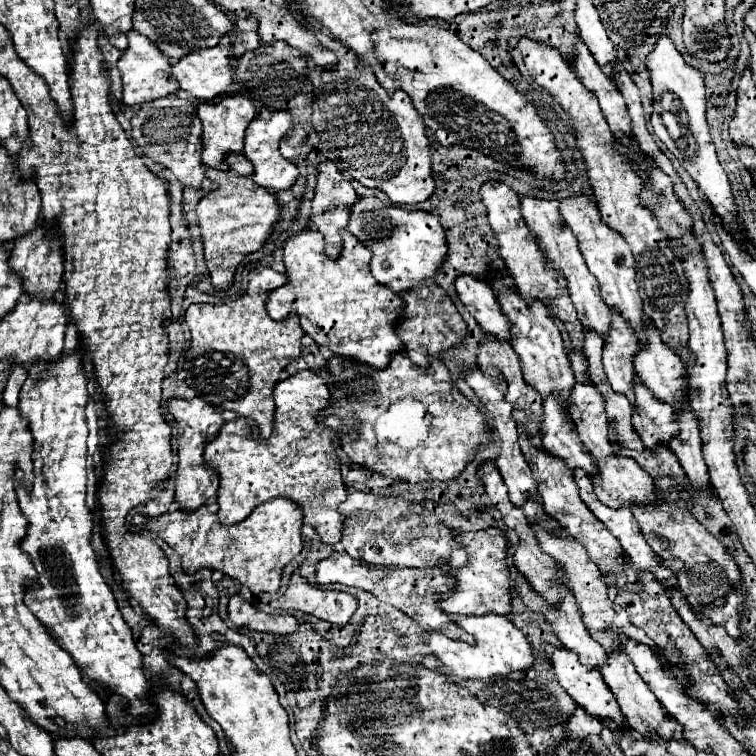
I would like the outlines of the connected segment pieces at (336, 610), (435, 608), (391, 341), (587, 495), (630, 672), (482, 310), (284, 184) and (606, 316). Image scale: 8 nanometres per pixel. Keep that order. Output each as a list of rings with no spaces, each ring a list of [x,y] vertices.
[[[292,578],[286,594],[272,602],[274,608],[294,608],[320,620],[344,626],[358,608],[358,600],[348,592],[320,590],[300,578]]]
[[[334,552],[330,558],[318,562],[316,578],[318,578],[318,584],[340,582],[340,584],[346,584],[346,586],[356,586],[356,588],[368,590],[378,600],[392,604],[394,608],[398,608],[400,612],[404,612],[406,616],[416,620],[422,628],[438,630],[438,632],[446,632],[446,628],[450,628],[448,630],[450,638],[474,642],[474,638],[470,638],[468,632],[464,632],[458,624],[454,624],[454,620],[446,612],[442,612],[442,608],[438,606],[438,600],[448,598],[448,592],[452,592],[454,586],[456,586],[456,578],[448,570],[442,570],[442,568],[428,568],[428,570],[420,570],[420,568],[376,568],[376,566],[366,566],[364,562],[358,562],[358,560],[350,558],[348,554]]]
[[[304,230],[284,242],[284,264],[288,268],[288,284],[284,284],[280,290],[274,290],[266,300],[266,310],[272,320],[286,320],[288,316],[298,314],[302,320],[302,330],[316,344],[332,346],[340,356],[368,364],[374,370],[386,368],[396,352],[404,352],[402,340],[396,336],[396,324],[404,308],[402,298],[374,280],[370,274],[370,250],[366,250],[366,246],[358,248],[356,242],[354,246],[344,248],[338,260],[330,260],[326,256],[324,236],[314,230]]]
[[[576,470],[576,472],[574,472],[574,480],[576,480],[578,488],[580,488],[580,498],[582,498],[582,500],[586,502],[586,506],[594,512],[594,516],[596,516],[600,522],[604,522],[604,524],[608,526],[608,530],[620,540],[620,544],[622,544],[622,548],[626,550],[630,562],[632,562],[638,570],[654,574],[654,578],[656,578],[664,588],[678,588],[678,580],[676,580],[676,576],[672,574],[672,570],[670,570],[668,566],[664,566],[662,562],[658,562],[658,556],[654,554],[654,550],[652,550],[652,548],[648,546],[648,542],[644,540],[638,522],[634,522],[634,514],[630,514],[630,508],[628,508],[628,506],[622,506],[622,508],[614,510],[614,508],[602,504],[602,502],[598,500],[598,496],[594,494],[594,486],[592,486],[590,478],[588,478],[582,470]]]
[[[616,650],[608,656],[608,666],[602,668],[602,678],[608,684],[608,688],[614,692],[622,714],[626,716],[626,724],[636,730],[642,736],[652,736],[656,734],[658,738],[664,738],[664,742],[668,742],[670,738],[678,738],[678,742],[684,742],[684,734],[682,734],[682,724],[676,722],[658,702],[658,698],[652,694],[652,690],[646,686],[646,682],[640,678],[640,674],[634,670],[634,664],[630,662],[630,658],[622,652]]]
[[[472,276],[456,278],[456,292],[468,312],[476,318],[482,332],[494,334],[500,342],[510,342],[510,322],[506,322],[506,314],[498,310],[498,298],[486,282],[480,282]]]
[[[262,108],[260,116],[250,122],[248,130],[246,130],[246,144],[244,144],[244,156],[254,164],[254,174],[252,174],[252,180],[258,184],[258,186],[264,186],[272,192],[278,192],[278,190],[288,190],[296,178],[298,178],[298,168],[296,164],[288,162],[286,158],[280,156],[280,140],[290,136],[290,130],[292,130],[292,118],[290,118],[290,112],[288,110],[270,110],[270,108]]]
[[[520,198],[520,206],[522,206],[522,214],[524,214],[524,220],[526,220],[528,228],[538,238],[538,244],[542,246],[546,258],[566,278],[570,298],[572,298],[572,302],[578,310],[578,320],[582,322],[582,326],[590,326],[590,330],[598,330],[598,334],[602,334],[602,338],[606,340],[606,330],[610,330],[610,322],[612,322],[610,308],[602,302],[598,280],[588,272],[586,262],[584,262],[580,250],[578,250],[578,242],[576,242],[572,230],[566,226],[566,222],[562,222],[558,202],[556,200]]]

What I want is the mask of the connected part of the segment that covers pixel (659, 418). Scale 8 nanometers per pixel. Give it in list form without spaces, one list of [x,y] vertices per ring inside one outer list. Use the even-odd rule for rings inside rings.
[[[636,384],[636,406],[632,424],[650,450],[654,450],[656,446],[668,446],[670,440],[676,438],[680,432],[672,406],[656,400],[644,384]]]

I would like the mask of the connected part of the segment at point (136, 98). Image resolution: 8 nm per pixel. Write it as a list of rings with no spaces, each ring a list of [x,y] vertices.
[[[128,32],[128,48],[124,50],[122,58],[118,60],[118,68],[122,72],[122,82],[124,82],[124,106],[136,106],[136,104],[146,104],[164,96],[172,96],[178,92],[178,82],[172,78],[172,64],[170,60],[150,42],[150,38],[138,34],[138,32]]]

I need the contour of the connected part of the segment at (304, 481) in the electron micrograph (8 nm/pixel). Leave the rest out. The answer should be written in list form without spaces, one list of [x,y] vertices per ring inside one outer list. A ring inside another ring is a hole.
[[[302,370],[274,388],[274,402],[276,402],[276,424],[272,436],[268,440],[258,440],[258,432],[254,432],[256,424],[248,420],[248,428],[244,430],[244,418],[234,422],[226,422],[214,442],[206,446],[206,464],[214,466],[220,472],[220,490],[218,490],[218,504],[220,512],[218,518],[222,524],[238,524],[250,516],[250,512],[264,504],[266,500],[286,496],[302,506],[303,523],[308,524],[320,534],[324,544],[336,544],[342,538],[342,524],[344,518],[338,512],[338,504],[346,500],[346,484],[340,474],[340,458],[334,452],[334,444],[330,438],[330,430],[318,422],[318,414],[322,408],[330,406],[330,388],[324,378],[316,376],[310,370]]]

